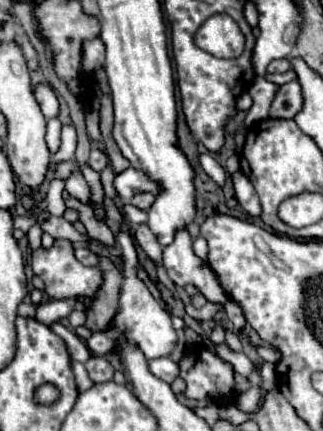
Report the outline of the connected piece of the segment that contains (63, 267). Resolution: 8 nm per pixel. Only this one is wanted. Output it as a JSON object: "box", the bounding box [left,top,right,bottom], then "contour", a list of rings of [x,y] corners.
{"box":[31,240,101,300],"contour":[[[55,240],[51,250],[39,248],[37,252],[33,252],[31,266],[33,266],[33,272],[45,282],[45,292],[57,300],[73,298],[73,296],[91,296],[93,298],[101,284],[101,270],[87,268],[81,262],[77,262],[73,258],[73,246],[69,240]]]}

